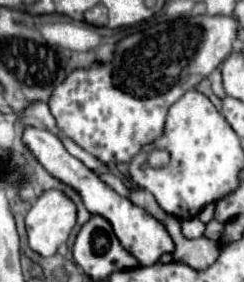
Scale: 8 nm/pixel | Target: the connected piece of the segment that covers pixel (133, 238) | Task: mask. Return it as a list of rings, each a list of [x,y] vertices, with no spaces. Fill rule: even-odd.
[[[27,127],[23,133],[23,141],[31,149],[31,153],[39,159],[39,163],[53,177],[61,179],[63,183],[71,185],[73,189],[77,189],[81,193],[83,203],[91,215],[99,215],[111,223],[115,237],[119,237],[119,243],[139,261],[139,265],[153,265],[159,261],[159,257],[163,253],[173,253],[175,243],[173,243],[167,227],[159,219],[155,219],[151,213],[147,213],[145,209],[133,205],[129,199],[115,193],[107,183],[101,181],[101,177],[97,173],[87,169],[77,157],[69,155],[67,149],[63,147],[61,139],[55,133],[45,131],[45,129],[37,129],[37,127]]]

